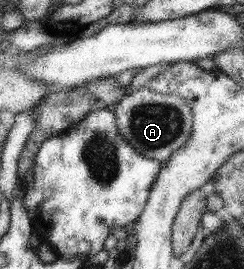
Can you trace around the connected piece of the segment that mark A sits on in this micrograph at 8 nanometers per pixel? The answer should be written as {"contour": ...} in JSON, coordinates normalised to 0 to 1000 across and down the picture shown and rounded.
{"contour":[[[598,320],[512,349],[455,409],[480,498],[578,580],[672,606],[693,576],[766,532],[783,502],[783,416],[721,353],[643,353]]]}

